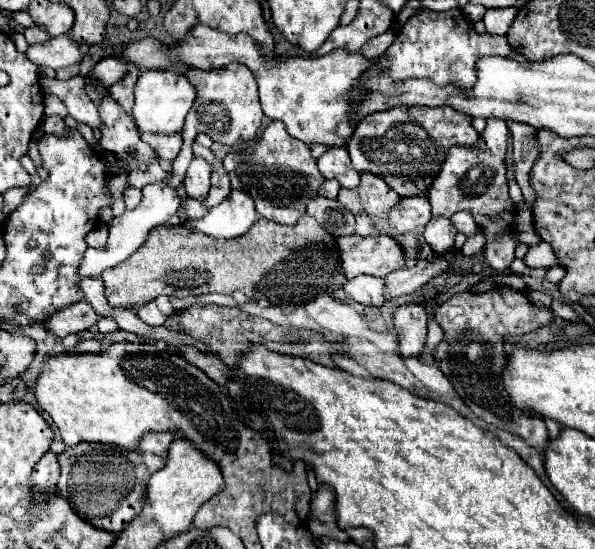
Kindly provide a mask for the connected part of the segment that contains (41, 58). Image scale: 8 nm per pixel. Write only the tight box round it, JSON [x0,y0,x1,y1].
[25,34,83,70]

